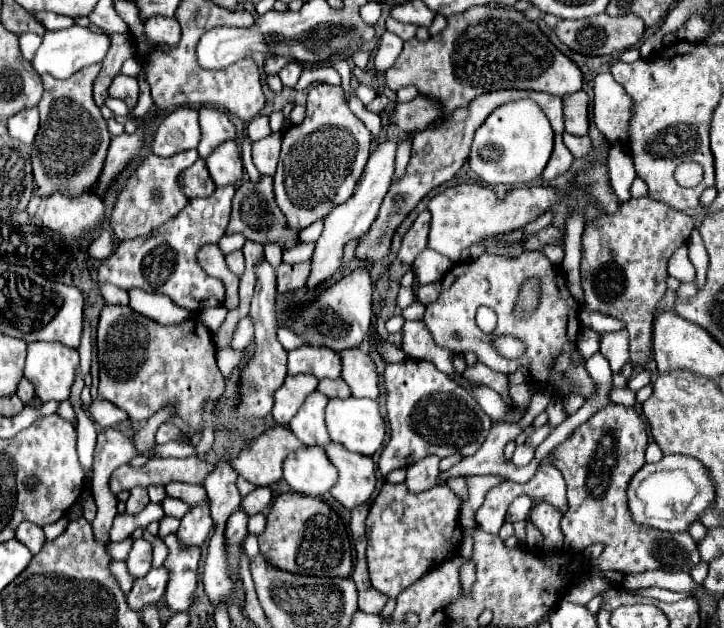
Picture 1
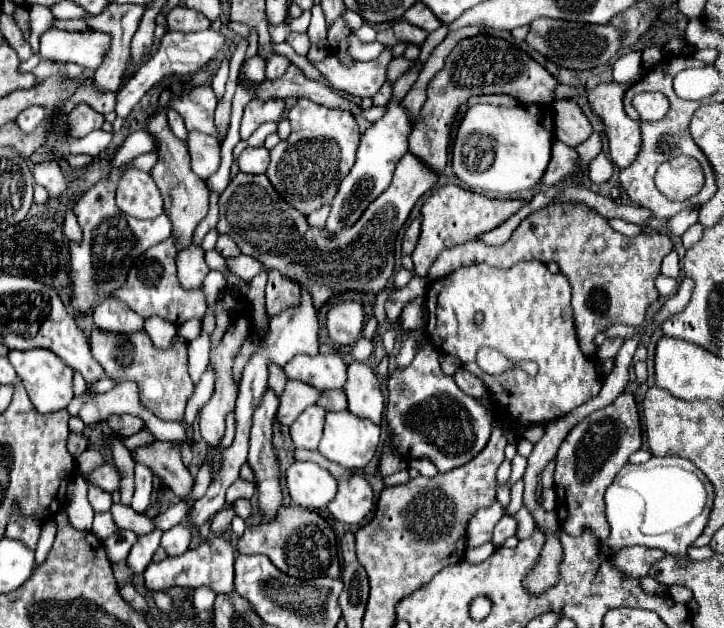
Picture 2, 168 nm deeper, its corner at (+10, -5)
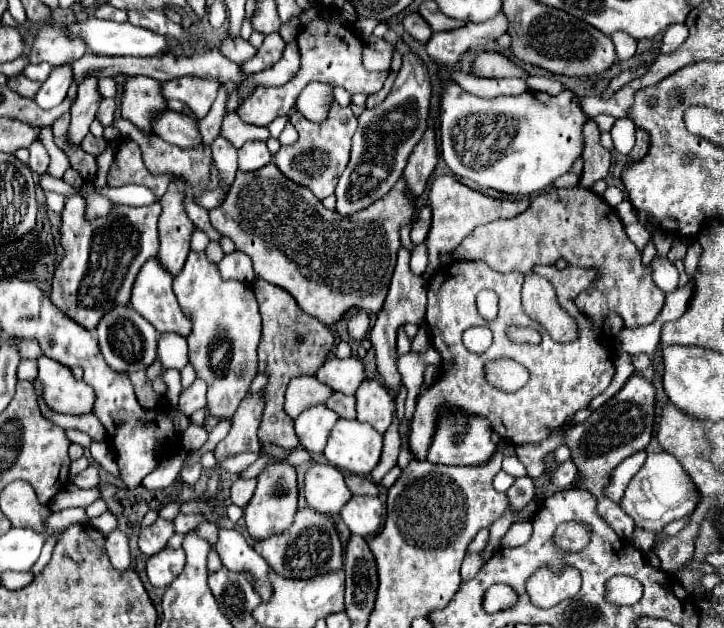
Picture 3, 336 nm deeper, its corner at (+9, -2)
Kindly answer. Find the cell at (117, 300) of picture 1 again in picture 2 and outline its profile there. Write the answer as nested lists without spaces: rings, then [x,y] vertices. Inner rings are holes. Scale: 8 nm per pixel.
[[[105,298],[93,312],[95,326],[107,332],[125,332],[131,334],[133,330],[143,330],[143,318],[129,310],[125,302],[117,298]]]

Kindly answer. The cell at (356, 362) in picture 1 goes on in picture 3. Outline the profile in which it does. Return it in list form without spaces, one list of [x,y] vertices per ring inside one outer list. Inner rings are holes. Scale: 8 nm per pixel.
[[[366,379],[356,391],[356,401],[358,421],[372,425],[378,433],[386,433],[396,413],[396,401],[390,391],[380,381]]]

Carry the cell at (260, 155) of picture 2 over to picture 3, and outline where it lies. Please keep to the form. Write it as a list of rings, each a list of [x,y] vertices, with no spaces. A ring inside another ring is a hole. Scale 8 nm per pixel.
[[[248,141],[244,147],[238,149],[238,169],[248,173],[256,171],[272,161],[272,155],[264,141]]]

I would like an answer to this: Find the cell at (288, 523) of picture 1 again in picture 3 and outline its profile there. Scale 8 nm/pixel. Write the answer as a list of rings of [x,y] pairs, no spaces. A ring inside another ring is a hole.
[[[308,507],[298,511],[290,531],[284,531],[282,535],[272,535],[262,543],[254,543],[254,549],[268,561],[268,565],[278,575],[286,579],[310,579],[342,567],[342,545],[332,519]]]

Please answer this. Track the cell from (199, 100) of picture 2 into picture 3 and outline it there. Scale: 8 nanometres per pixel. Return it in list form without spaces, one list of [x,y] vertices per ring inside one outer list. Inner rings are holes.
[[[184,75],[180,79],[162,83],[162,97],[186,103],[190,111],[202,119],[210,111],[214,95],[218,93],[218,85],[220,83],[212,79],[204,79],[198,75]]]

